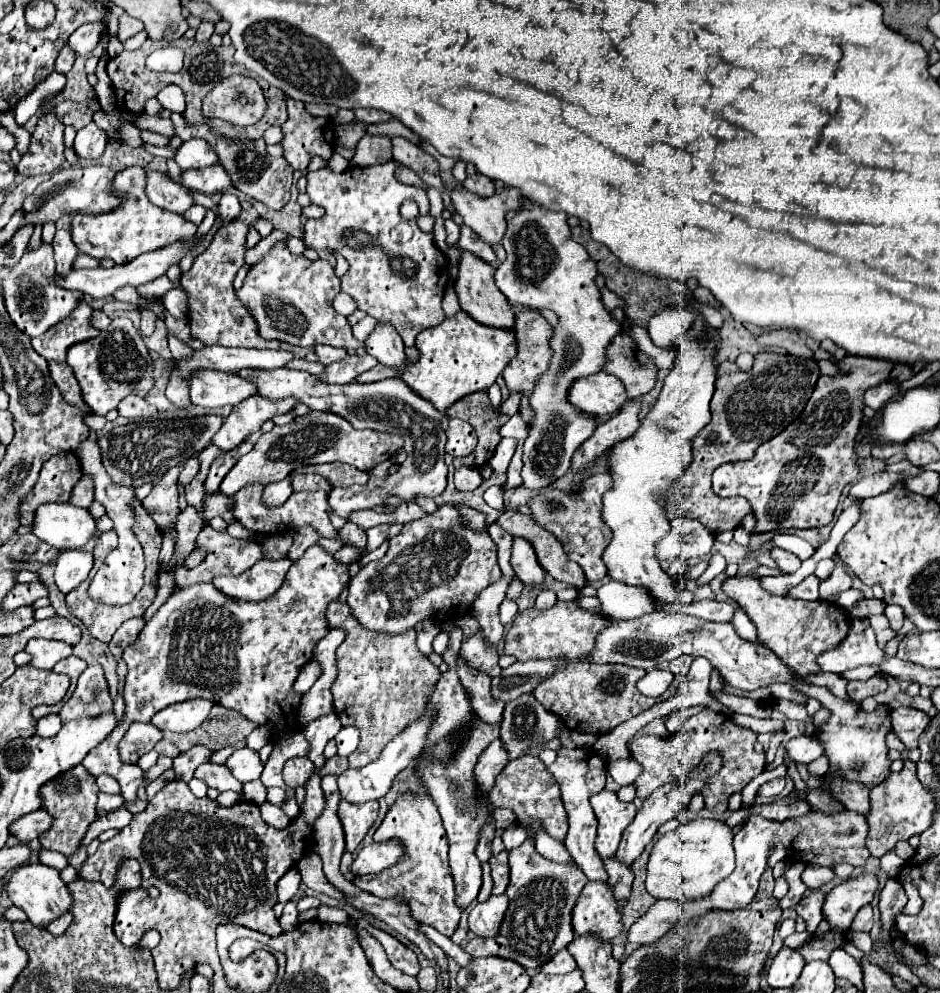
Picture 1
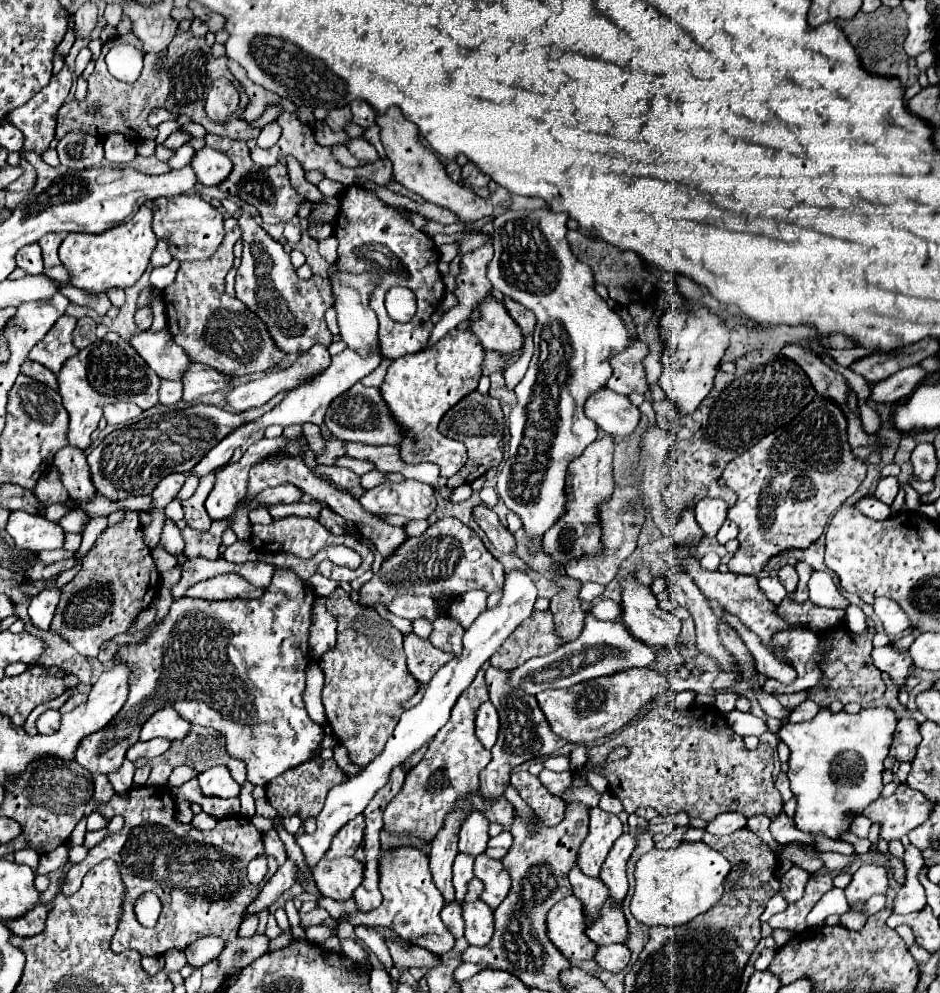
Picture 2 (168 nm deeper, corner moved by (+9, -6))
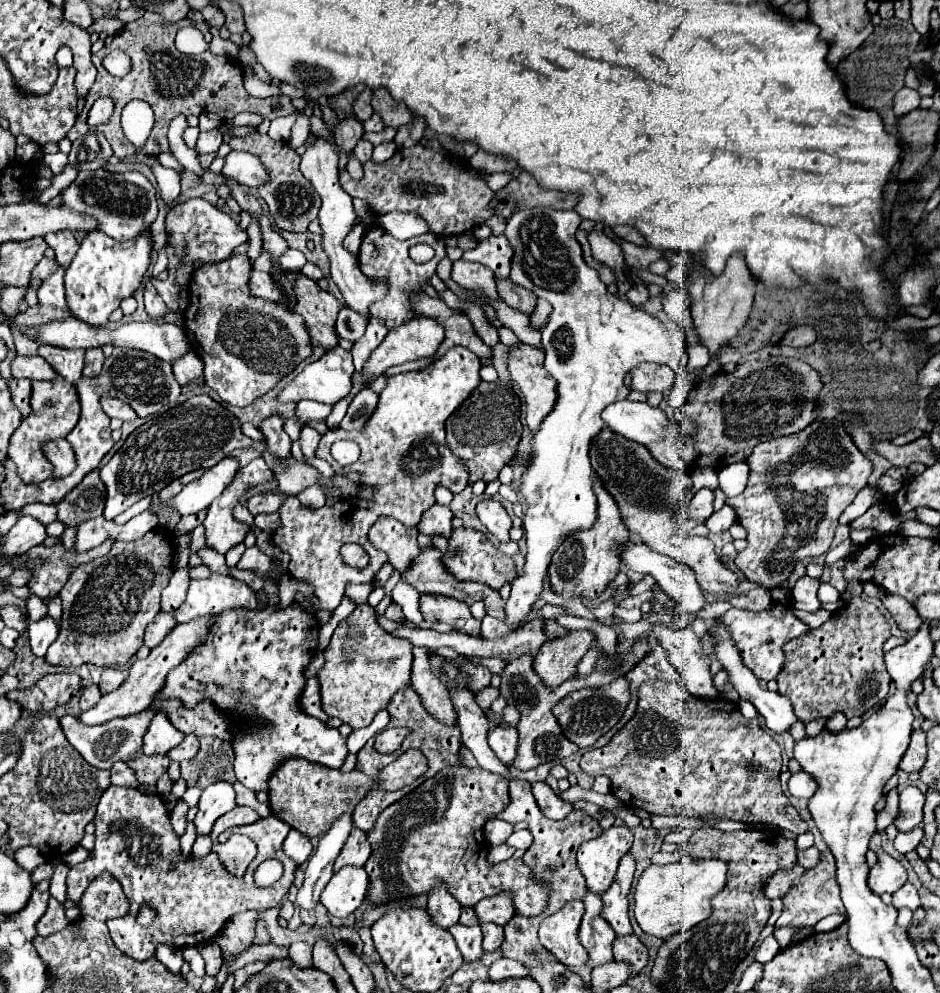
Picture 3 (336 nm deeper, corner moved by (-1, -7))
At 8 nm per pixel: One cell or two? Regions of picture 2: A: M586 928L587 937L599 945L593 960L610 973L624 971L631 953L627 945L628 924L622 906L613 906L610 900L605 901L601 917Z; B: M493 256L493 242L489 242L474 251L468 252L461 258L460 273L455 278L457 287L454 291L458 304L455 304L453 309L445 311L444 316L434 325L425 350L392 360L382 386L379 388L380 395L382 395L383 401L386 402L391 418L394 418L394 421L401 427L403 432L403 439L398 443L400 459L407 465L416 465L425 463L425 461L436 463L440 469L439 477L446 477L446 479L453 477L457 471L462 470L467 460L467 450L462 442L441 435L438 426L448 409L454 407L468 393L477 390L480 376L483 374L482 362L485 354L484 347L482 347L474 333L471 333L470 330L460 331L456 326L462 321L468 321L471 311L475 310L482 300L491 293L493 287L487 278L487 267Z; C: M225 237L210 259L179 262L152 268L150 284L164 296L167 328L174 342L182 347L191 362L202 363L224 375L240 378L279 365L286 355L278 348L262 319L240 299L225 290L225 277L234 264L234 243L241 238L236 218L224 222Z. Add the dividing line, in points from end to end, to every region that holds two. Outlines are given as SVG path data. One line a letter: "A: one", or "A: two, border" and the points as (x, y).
A: two, border (626, 944), (610, 943), (599, 946)
B: two, border (455, 328), (452, 328), (434, 344), (426, 348)
C: two, border (180, 262), (175, 278), (162, 291)

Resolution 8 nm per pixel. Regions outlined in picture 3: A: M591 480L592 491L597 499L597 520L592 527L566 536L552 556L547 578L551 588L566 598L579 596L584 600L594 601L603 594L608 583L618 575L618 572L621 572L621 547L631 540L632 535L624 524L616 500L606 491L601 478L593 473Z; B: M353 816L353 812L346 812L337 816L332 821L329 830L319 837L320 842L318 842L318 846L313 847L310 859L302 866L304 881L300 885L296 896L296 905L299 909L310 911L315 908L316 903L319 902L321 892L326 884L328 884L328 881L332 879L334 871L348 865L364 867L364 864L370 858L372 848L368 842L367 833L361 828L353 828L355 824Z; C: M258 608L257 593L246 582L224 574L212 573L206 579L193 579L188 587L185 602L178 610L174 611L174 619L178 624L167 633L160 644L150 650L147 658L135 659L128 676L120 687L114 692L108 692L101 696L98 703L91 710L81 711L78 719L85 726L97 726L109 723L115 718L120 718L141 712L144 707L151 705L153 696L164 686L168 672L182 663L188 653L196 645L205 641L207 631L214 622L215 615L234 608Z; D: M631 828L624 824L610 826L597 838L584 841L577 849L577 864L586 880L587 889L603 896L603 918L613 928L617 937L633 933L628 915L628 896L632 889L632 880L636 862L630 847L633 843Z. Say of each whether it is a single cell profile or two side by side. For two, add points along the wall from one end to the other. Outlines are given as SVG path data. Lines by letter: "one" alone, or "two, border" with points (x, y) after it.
A: one
B: two, border (353, 828), (335, 858), (333, 871)
C: two, border (214, 615), (207, 613), (199, 618), (178, 623)
D: two, border (629, 851), (619, 860), (611, 883), (600, 894)

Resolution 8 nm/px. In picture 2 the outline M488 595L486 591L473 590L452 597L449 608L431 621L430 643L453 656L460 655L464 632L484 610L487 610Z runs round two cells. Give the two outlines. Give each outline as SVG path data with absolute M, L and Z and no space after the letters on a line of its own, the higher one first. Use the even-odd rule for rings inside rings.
M473 590L463 595L452 597L446 612L451 618L456 619L456 622L462 625L463 629L467 630L467 627L472 626L472 622L484 610L487 610L488 595L489 593L486 593L486 591Z
M442 611L434 621L431 621L432 634L429 640L434 647L444 652L449 652L453 656L460 655L463 648L463 636L465 629L451 618L446 611Z

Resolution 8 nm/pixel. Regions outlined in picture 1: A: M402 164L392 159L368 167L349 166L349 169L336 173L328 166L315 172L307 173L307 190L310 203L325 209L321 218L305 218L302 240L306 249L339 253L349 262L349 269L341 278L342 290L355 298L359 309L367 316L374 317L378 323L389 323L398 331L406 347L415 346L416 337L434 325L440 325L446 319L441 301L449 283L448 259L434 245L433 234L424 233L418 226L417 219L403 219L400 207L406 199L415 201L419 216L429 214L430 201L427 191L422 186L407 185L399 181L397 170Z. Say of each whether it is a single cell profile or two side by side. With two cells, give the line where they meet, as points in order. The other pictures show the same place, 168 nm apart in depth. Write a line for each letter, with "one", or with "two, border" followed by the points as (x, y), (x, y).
A: one

